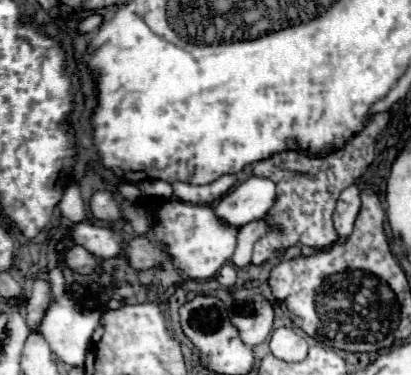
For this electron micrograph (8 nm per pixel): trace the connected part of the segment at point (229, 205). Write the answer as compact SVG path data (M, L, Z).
M250 177L224 195L214 205L214 209L218 209L218 217L222 217L222 221L230 221L230 225L242 227L254 219L264 219L276 203L276 197L278 193L274 181L264 177Z

